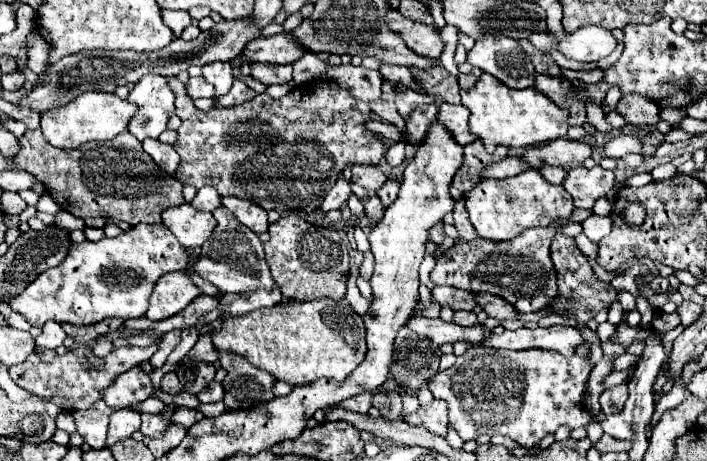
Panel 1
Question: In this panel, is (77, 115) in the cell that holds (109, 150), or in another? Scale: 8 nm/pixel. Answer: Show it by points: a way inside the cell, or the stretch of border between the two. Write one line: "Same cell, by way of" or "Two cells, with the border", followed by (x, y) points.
Two cells, with the border (50, 144), (55, 146), (55, 148), (75, 149), (92, 141), (111, 140), (117, 134), (121, 134), (121, 132), (128, 129)

